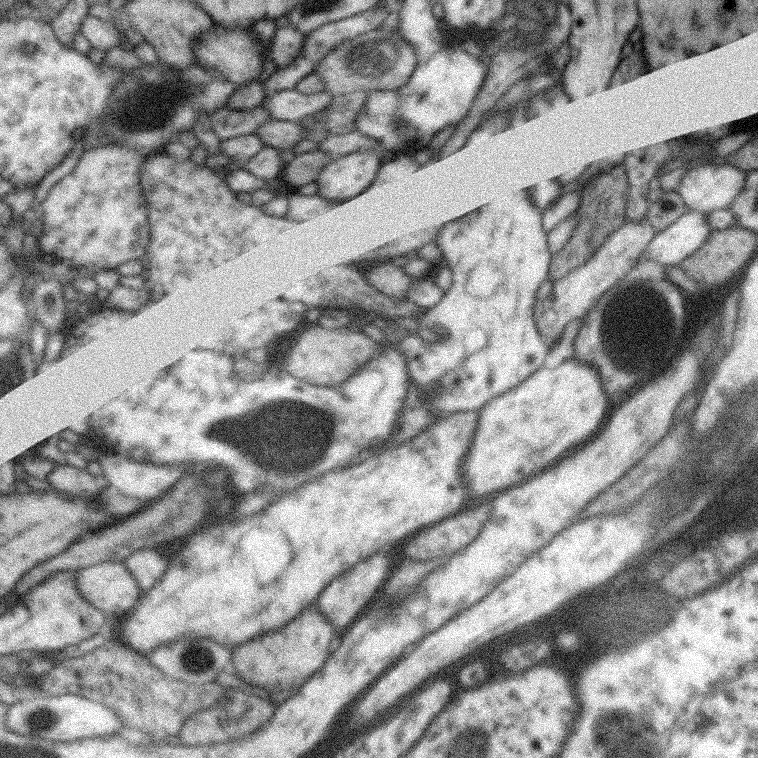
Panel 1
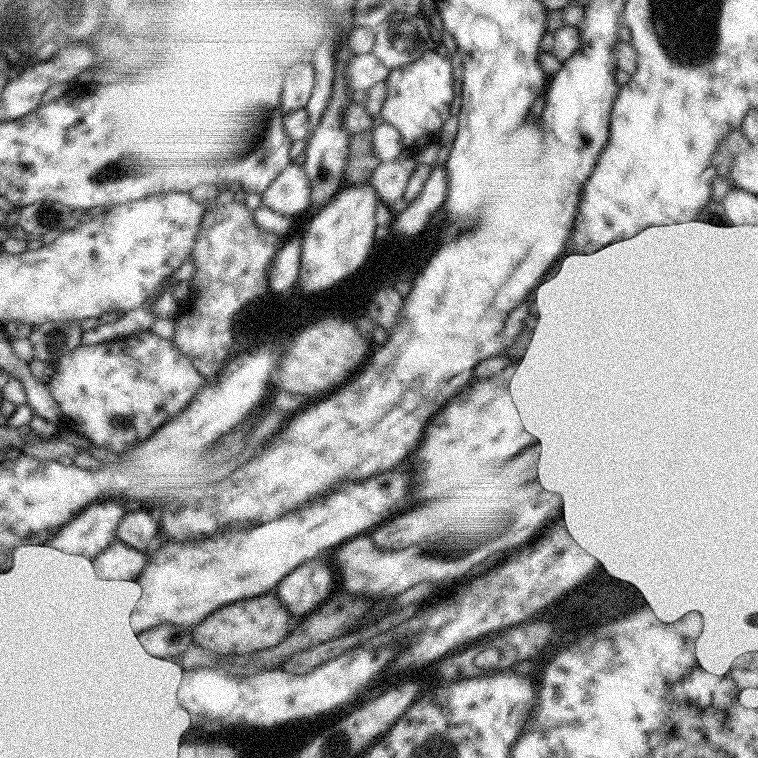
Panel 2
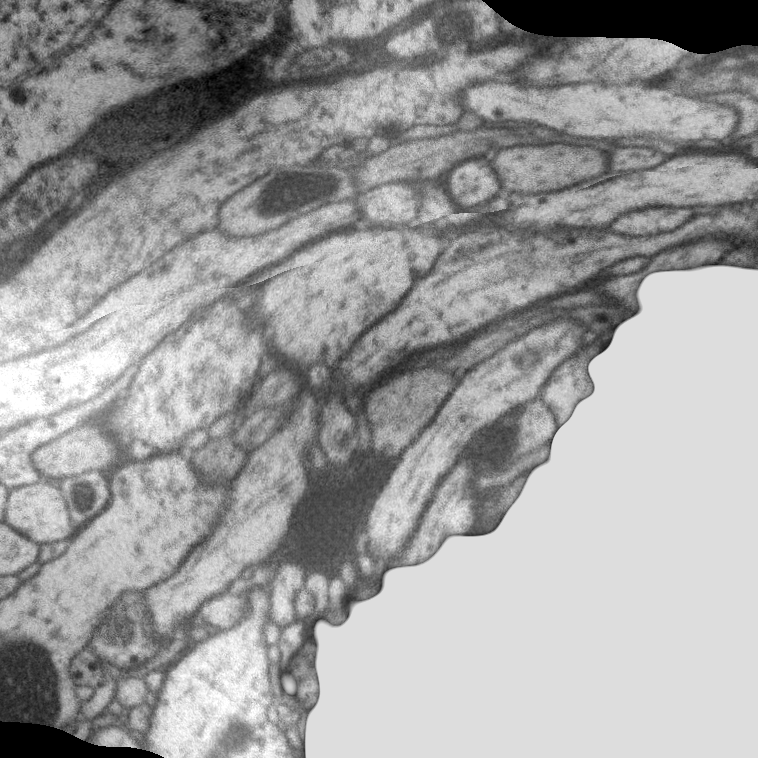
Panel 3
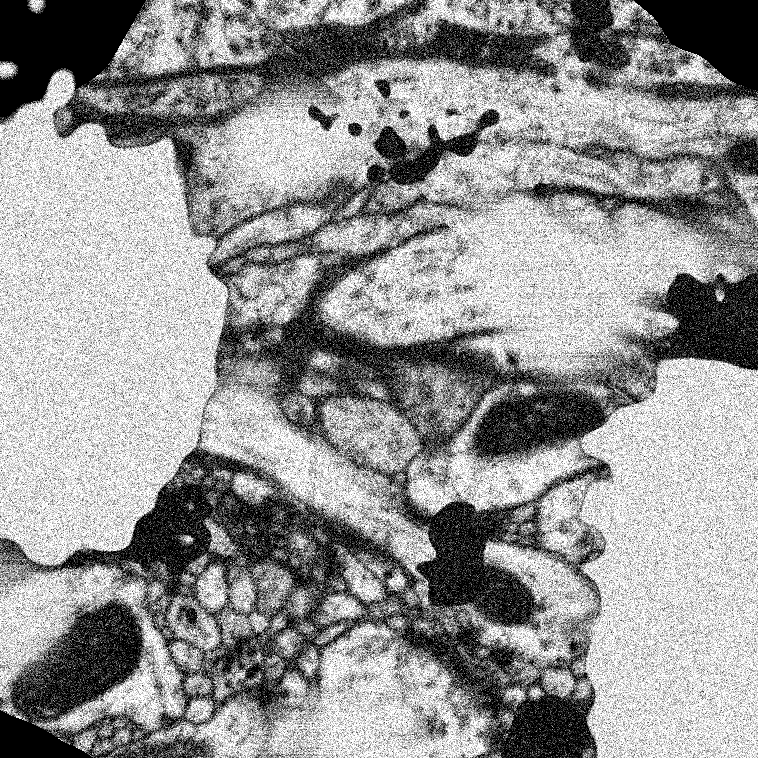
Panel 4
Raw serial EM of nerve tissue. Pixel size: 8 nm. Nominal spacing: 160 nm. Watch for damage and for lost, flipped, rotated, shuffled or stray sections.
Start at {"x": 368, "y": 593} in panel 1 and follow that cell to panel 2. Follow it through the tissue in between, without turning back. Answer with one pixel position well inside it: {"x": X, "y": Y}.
{"x": 305, "y": 589}

